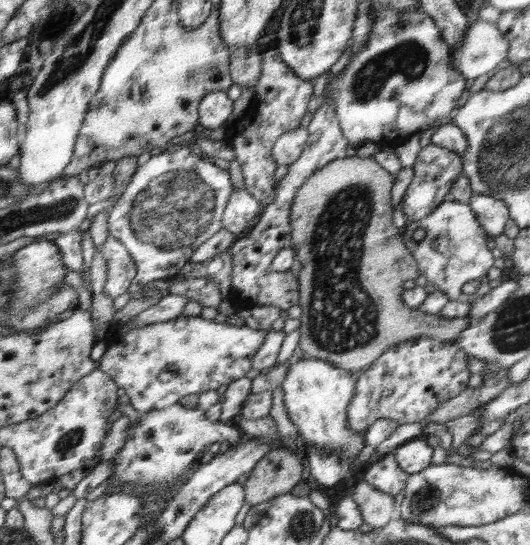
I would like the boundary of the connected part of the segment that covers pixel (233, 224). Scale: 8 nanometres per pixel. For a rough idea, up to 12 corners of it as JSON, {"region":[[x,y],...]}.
{"region":[[234,188],[222,214],[222,228],[239,236],[260,220],[260,202]]}

